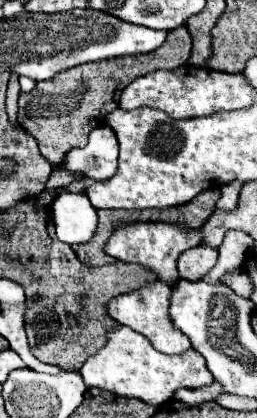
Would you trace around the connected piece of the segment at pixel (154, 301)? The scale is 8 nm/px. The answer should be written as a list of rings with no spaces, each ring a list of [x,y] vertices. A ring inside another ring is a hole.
[[[156,280],[156,282],[152,282],[152,284],[148,284],[148,286],[140,288],[140,290],[134,290],[134,292],[128,292],[128,294],[112,298],[108,302],[108,312],[110,312],[110,316],[116,322],[120,322],[120,324],[124,324],[124,326],[144,334],[152,342],[152,346],[156,350],[160,350],[164,354],[182,354],[192,344],[190,344],[190,340],[180,330],[176,330],[170,324],[168,304],[170,304],[170,286],[160,282],[160,280]]]

